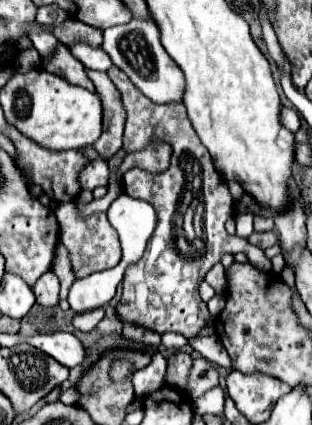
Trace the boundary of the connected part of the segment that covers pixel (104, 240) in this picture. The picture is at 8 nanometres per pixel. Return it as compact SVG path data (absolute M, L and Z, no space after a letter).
M63 203L55 209L55 217L63 229L61 241L69 251L71 265L77 277L87 277L95 271L103 271L109 267L115 267L121 259L121 245L119 245L119 235L107 221L107 213L95 213L87 219L81 219L73 203Z

